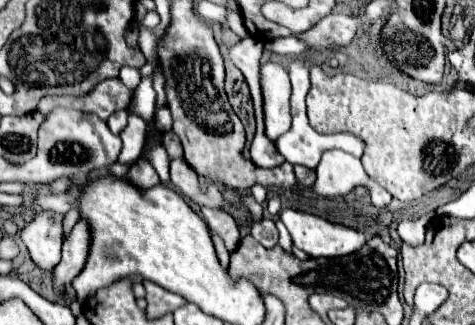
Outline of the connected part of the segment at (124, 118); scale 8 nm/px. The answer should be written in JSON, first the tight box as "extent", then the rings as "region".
{"extent":[108,112,128,134],"region":[[[114,112],[110,118],[108,118],[108,128],[114,132],[114,134],[120,134],[128,124],[128,112]]]}

